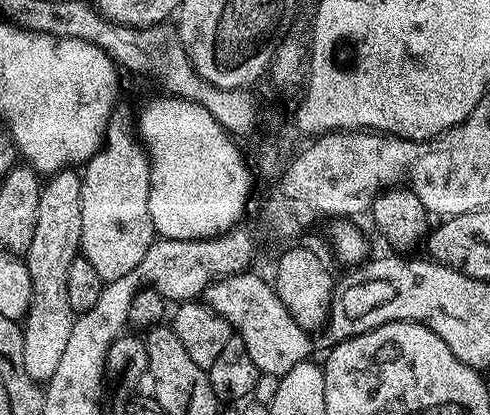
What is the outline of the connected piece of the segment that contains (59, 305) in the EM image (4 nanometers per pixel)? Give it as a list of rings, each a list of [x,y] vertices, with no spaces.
[[[66,166],[48,175],[39,189],[37,202],[37,230],[33,230],[33,242],[29,242],[25,261],[32,282],[32,298],[28,306],[23,329],[25,370],[33,379],[46,382],[53,378],[61,362],[61,353],[69,342],[69,333],[77,313],[69,306],[69,293],[65,278],[69,266],[73,266],[81,249],[81,186],[82,175],[74,167]]]

